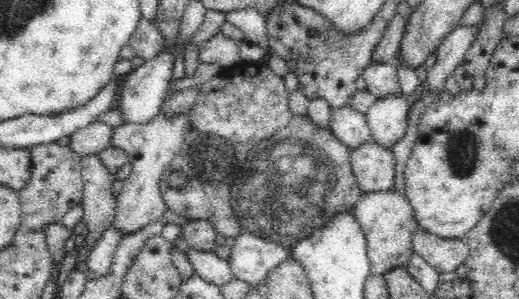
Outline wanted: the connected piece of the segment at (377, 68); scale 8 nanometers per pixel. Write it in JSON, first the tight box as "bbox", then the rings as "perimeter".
{"bbox":[361,62,402,96],"perimeter":[[[371,62],[361,73],[361,78],[366,82],[366,89],[376,96],[391,96],[402,92],[396,72],[396,65],[392,63]]]}

